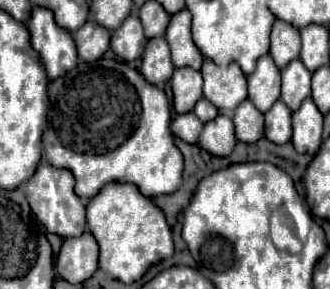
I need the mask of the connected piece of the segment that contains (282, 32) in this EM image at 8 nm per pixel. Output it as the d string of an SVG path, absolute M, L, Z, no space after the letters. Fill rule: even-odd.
M275 19L273 29L271 29L271 57L275 59L277 67L283 69L291 59L299 57L301 49L301 39L299 39L299 29L291 27L291 23Z

